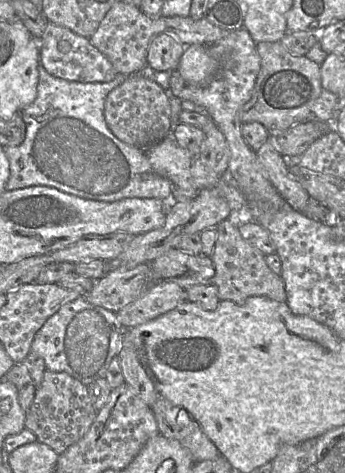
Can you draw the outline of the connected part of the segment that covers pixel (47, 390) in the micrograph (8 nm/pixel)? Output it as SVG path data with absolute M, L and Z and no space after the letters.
M46 369L26 414L25 428L36 435L38 442L50 446L60 455L85 435L97 413L87 386L65 372Z

